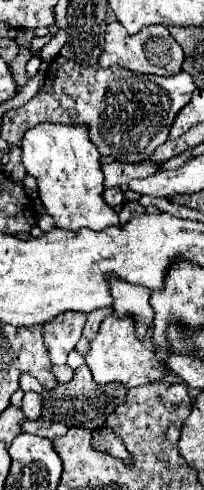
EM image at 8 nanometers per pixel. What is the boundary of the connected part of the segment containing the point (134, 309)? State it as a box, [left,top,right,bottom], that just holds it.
[110,279,154,337]

